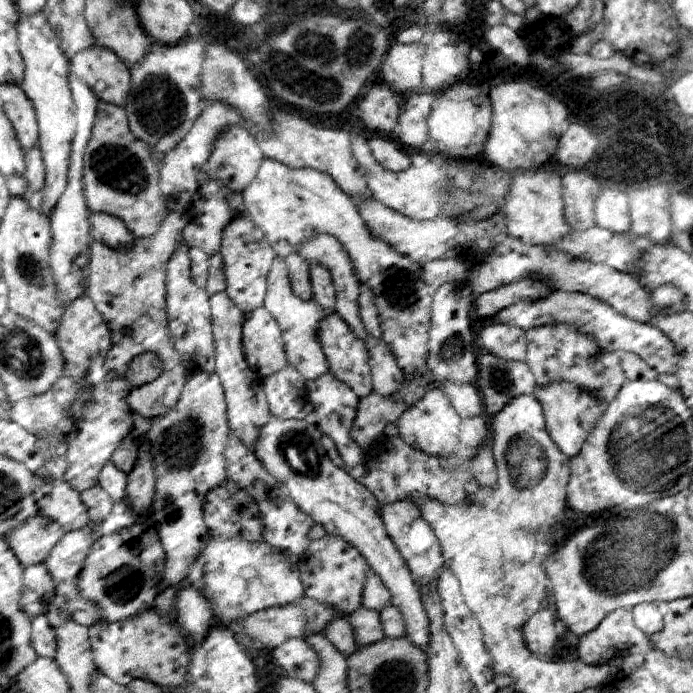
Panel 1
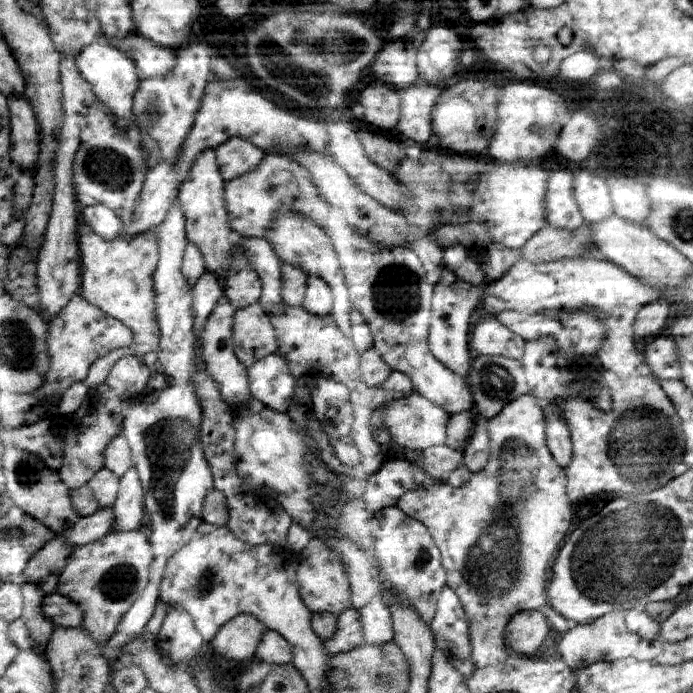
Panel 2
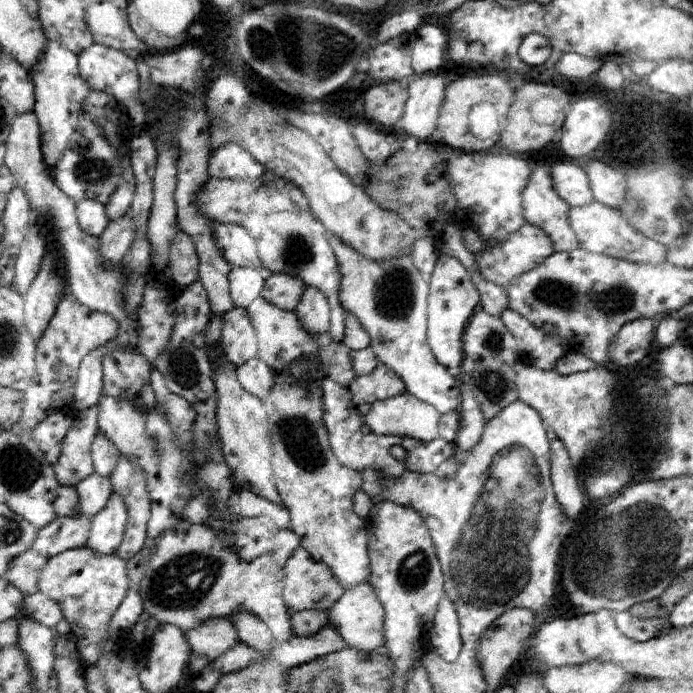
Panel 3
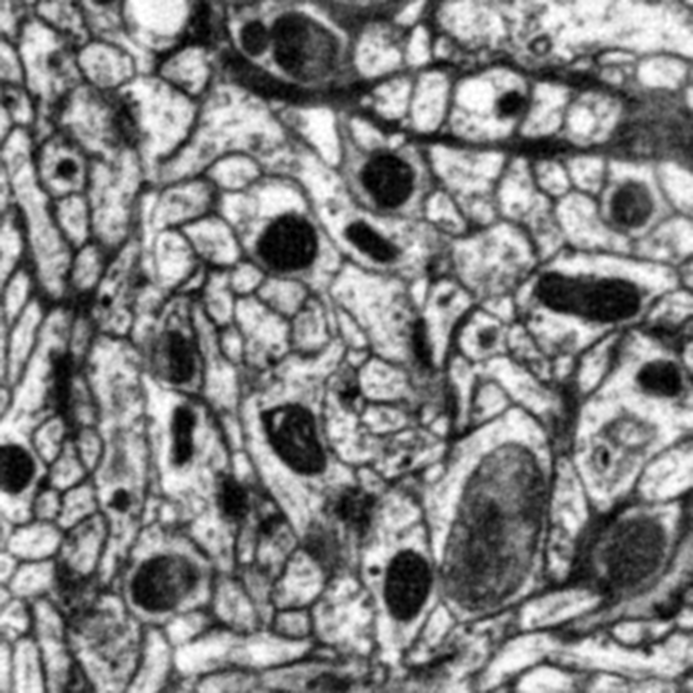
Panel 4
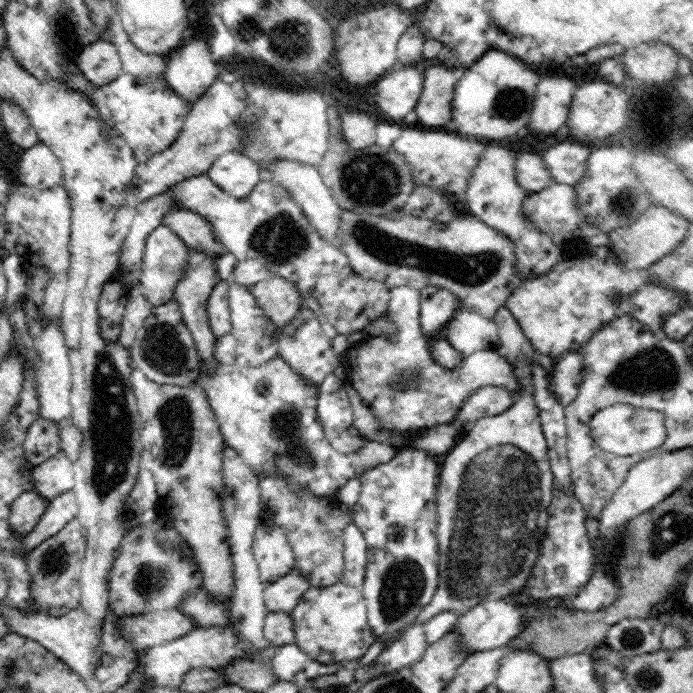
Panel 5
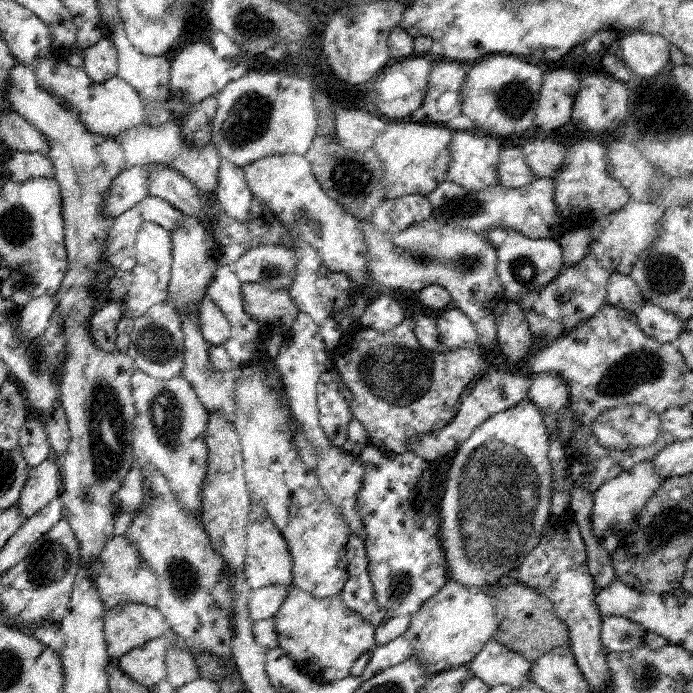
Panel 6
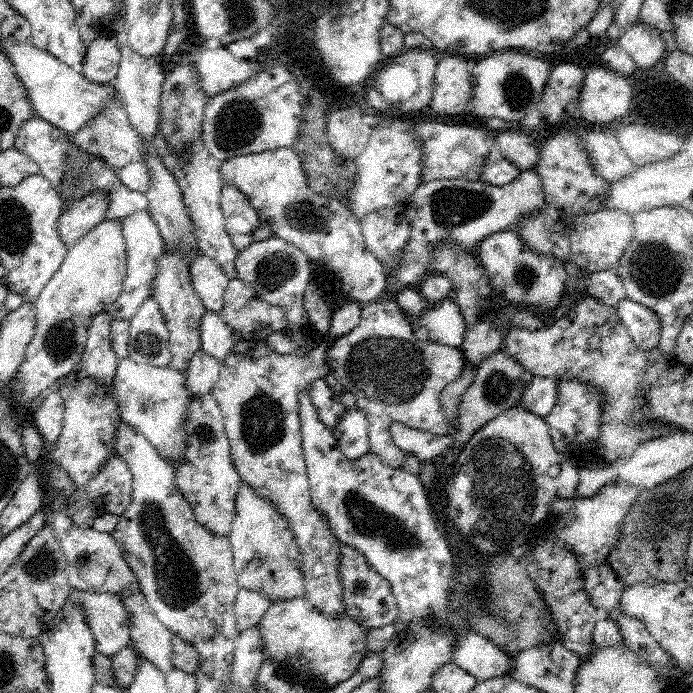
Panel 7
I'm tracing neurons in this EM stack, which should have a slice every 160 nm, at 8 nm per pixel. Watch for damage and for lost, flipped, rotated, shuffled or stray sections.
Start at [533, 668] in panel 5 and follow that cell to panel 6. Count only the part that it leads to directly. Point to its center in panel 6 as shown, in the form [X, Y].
[496, 665]

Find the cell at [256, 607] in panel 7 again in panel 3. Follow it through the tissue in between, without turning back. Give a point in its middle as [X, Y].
[310, 585]

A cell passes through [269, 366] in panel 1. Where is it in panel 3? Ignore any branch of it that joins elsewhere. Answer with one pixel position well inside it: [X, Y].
[240, 343]

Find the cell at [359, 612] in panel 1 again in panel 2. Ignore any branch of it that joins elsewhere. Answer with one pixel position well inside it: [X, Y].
[350, 634]

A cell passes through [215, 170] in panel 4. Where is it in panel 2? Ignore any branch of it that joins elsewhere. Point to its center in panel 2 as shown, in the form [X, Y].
[237, 157]

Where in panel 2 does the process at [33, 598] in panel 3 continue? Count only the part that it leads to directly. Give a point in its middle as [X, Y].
[62, 612]

